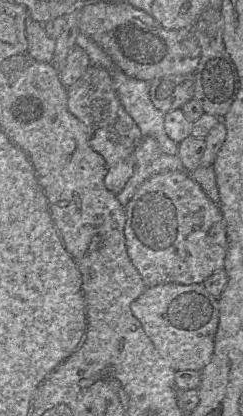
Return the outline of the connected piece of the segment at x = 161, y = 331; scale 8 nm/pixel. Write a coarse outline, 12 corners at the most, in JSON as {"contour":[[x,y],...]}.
{"contour":[[203,284],[146,287],[131,311],[175,371],[210,362],[218,299]]}

